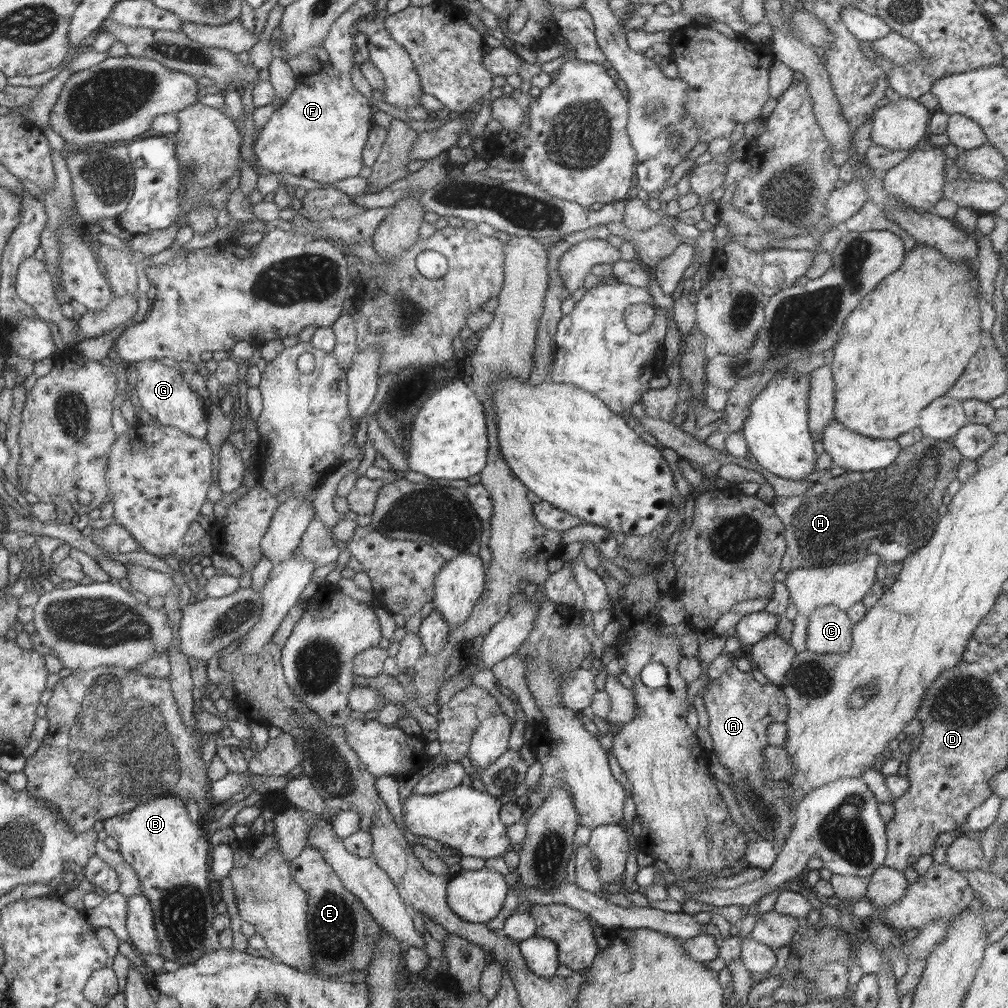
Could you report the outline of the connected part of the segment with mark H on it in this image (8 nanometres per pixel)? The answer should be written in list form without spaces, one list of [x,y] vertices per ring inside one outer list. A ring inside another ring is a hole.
[[[923,437],[912,446],[902,447],[898,458],[890,466],[864,472],[848,471],[843,475],[830,476],[827,480],[816,482],[802,495],[776,495],[770,504],[786,524],[787,550],[783,557],[783,570],[789,572],[799,568],[822,568],[856,562],[870,554],[877,554],[880,557],[877,582],[880,584],[876,586],[883,590],[872,590],[872,594],[864,598],[865,607],[872,608],[881,600],[885,591],[898,580],[903,568],[903,560],[930,541],[930,536],[933,536],[932,530],[936,526],[936,522],[930,516],[934,516],[934,512],[942,504],[948,484],[957,479],[957,470],[963,459],[963,456],[957,452],[956,446],[945,441],[936,441],[936,438]],[[862,477],[864,477],[864,512],[862,512]],[[890,508],[892,512],[896,512],[894,508],[900,508],[900,514],[906,516],[888,516]]]

